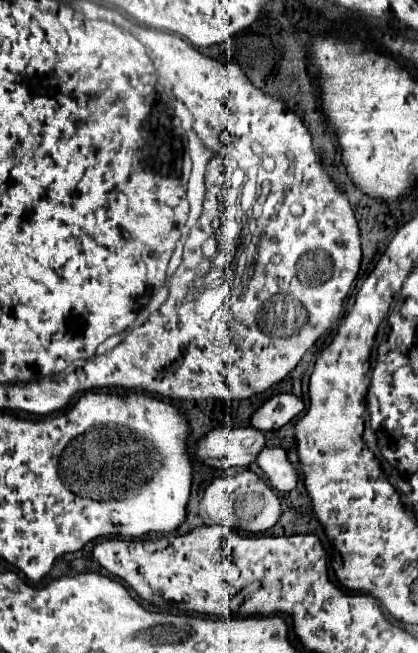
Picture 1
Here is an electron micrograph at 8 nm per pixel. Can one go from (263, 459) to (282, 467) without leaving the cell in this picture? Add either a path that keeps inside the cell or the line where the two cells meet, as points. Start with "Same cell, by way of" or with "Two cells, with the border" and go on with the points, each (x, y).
Same cell, by way of (273, 464)

